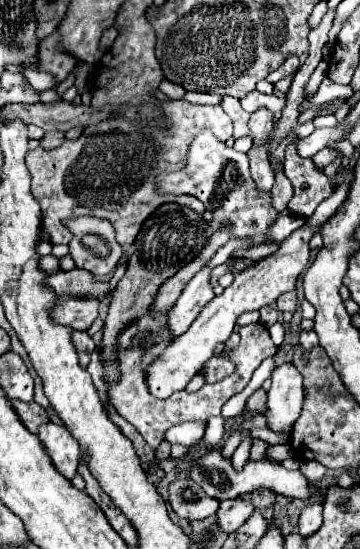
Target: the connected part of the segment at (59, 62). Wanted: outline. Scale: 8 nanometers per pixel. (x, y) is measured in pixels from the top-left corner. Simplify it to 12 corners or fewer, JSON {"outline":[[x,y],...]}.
{"outline":[[57,31],[41,41],[39,69],[61,83],[77,65],[57,49]]}

